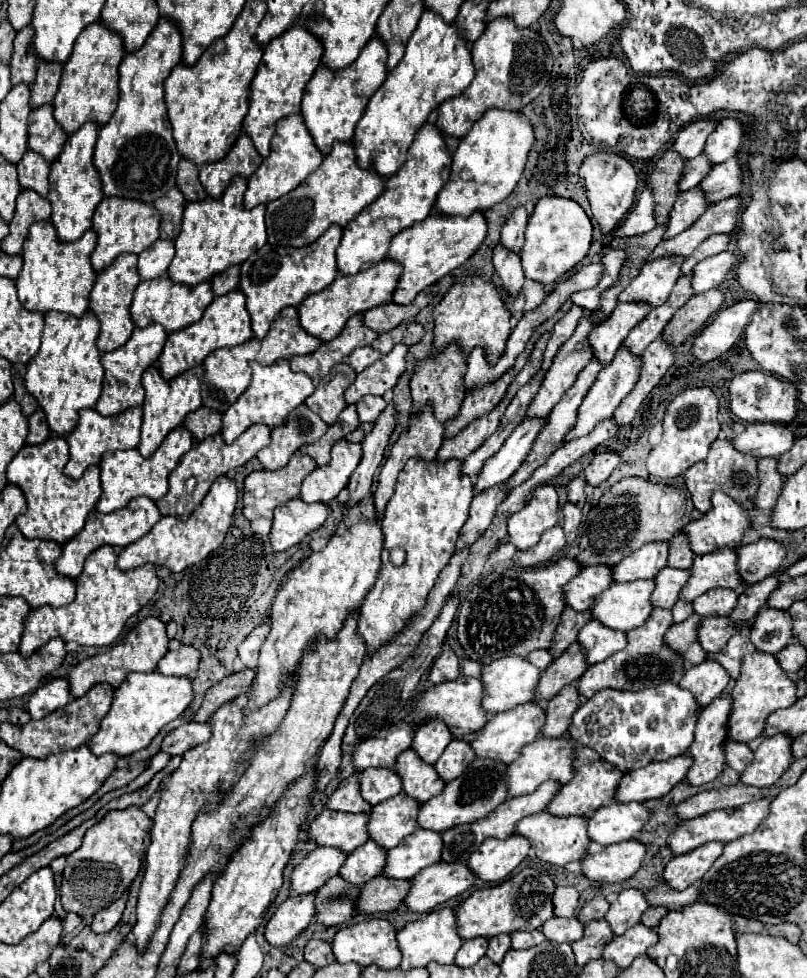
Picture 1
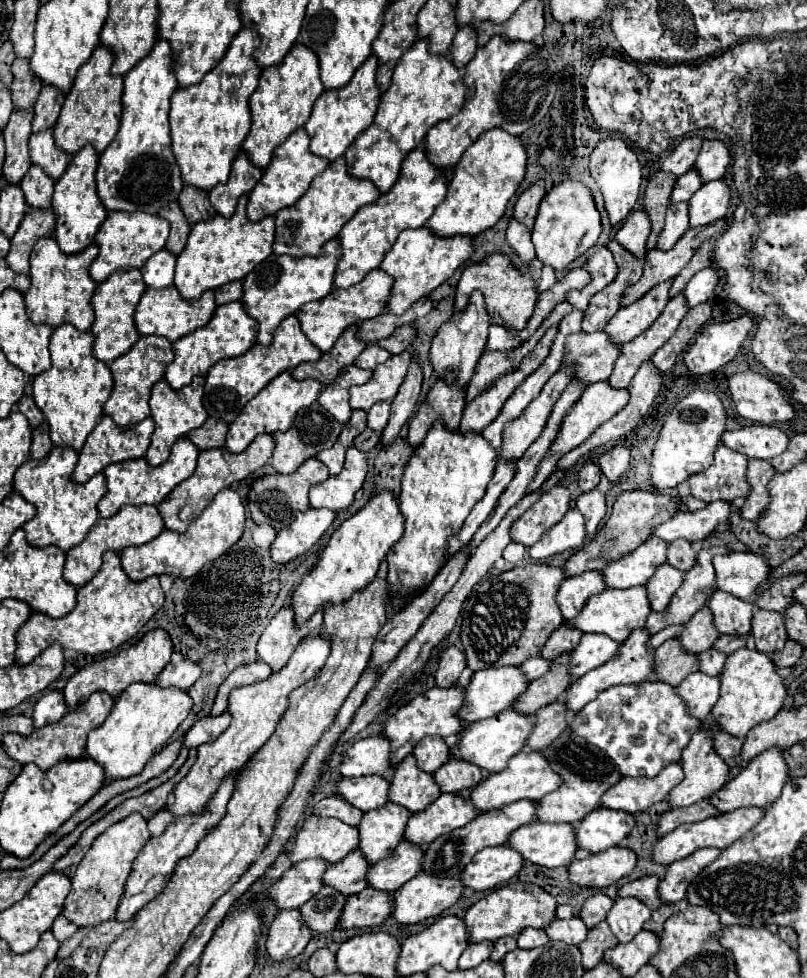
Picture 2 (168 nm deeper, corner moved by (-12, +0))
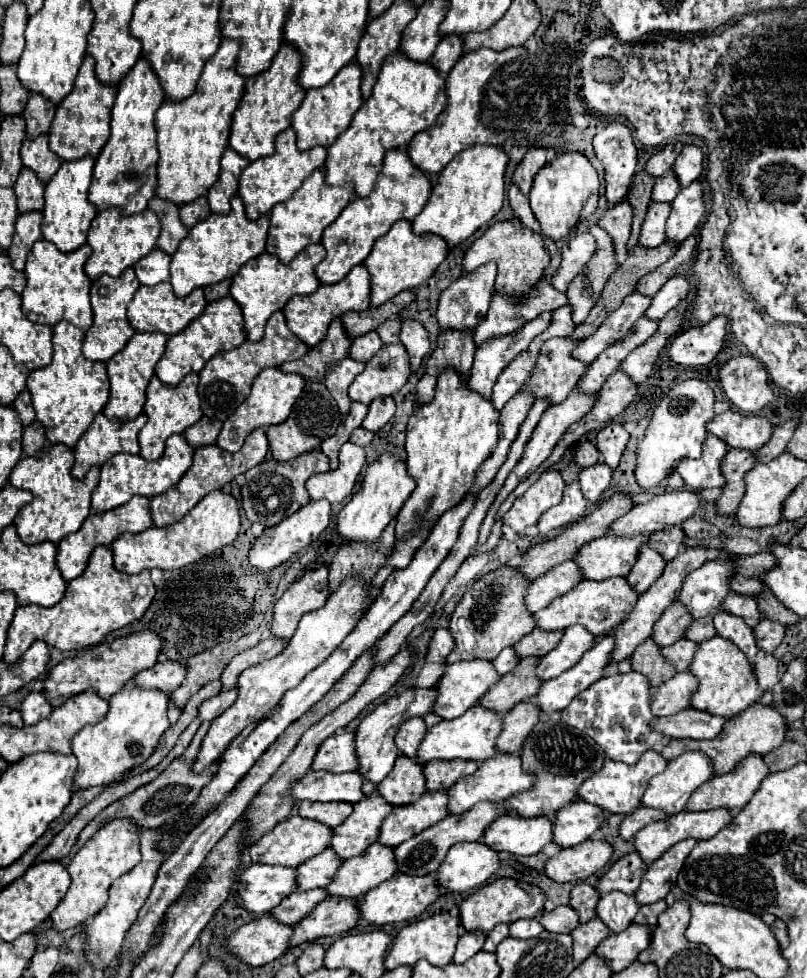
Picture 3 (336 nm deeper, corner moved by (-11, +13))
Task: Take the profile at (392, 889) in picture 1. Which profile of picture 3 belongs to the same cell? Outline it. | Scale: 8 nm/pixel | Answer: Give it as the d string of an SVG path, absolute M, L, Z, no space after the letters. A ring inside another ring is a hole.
M333 896L323 900L311 916L295 924L291 946L311 942L321 936L343 934L355 928L361 918L357 916L357 908L353 908L353 904L357 904L357 900L333 900Z

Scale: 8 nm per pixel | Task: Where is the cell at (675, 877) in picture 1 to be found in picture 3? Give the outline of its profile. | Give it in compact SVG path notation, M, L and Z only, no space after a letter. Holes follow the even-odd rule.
M687 838L675 844L673 848L669 848L659 860L649 864L649 870L641 880L639 890L635 892L639 904L651 904L669 894L669 888L675 884L677 874L695 844L697 844L695 838Z

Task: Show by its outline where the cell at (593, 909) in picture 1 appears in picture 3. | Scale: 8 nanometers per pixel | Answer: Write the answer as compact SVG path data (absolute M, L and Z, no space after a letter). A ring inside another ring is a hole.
M579 882L575 884L575 888L571 890L571 906L579 912L579 920L587 922L591 918L595 918L595 906L599 902L601 894L587 882Z

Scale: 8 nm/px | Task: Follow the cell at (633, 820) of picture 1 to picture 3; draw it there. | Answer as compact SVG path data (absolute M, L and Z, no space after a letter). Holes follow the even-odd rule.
M575 800L573 804L557 812L553 822L553 842L569 848L589 840L591 834L603 826L605 812L601 812L597 804L585 804L583 800Z

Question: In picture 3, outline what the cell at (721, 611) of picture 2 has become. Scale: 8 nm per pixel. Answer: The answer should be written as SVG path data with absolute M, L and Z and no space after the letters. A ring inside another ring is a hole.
M717 610L713 616L713 624L715 624L715 630L719 636L737 644L749 656L749 660L755 662L757 646L755 646L753 630L745 624L745 620L741 620L741 616L729 616L729 612Z

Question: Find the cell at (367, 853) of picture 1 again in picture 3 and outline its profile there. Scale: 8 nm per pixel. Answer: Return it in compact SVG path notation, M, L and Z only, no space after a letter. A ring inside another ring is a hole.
M327 848L319 856L309 858L307 862L299 864L299 874L297 874L297 886L299 890L311 890L329 884L333 876L337 874L337 868L341 866L341 860L333 856L333 848Z

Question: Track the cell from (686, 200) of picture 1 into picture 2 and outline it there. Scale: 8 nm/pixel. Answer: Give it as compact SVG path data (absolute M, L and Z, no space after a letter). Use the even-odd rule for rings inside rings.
M686 203L670 205L666 209L664 229L660 231L660 237L656 241L656 247L662 249L662 251L672 249L674 243L686 233L686 229L688 229L688 205Z

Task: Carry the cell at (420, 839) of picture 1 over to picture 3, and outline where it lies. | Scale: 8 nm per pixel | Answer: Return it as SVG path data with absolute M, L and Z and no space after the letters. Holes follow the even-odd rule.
M375 842L361 856L349 858L341 864L335 880L327 886L327 892L331 896L361 898L377 884L389 880L395 872L395 848Z

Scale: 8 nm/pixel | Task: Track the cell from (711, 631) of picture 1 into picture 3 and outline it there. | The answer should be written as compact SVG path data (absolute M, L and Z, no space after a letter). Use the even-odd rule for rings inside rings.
M675 600L665 614L657 620L655 628L653 628L653 640L659 646L669 646L681 638L685 638L685 628L689 628L689 624L695 618L689 616L689 610L685 608L685 604L681 604L679 600Z

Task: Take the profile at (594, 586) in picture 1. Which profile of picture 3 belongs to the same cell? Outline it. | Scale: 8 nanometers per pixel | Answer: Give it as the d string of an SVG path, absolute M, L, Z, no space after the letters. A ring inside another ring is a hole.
M573 560L551 568L547 574L533 580L525 598L529 612L539 612L541 608L547 608L557 596L563 596L565 592L573 590L581 580L583 572Z

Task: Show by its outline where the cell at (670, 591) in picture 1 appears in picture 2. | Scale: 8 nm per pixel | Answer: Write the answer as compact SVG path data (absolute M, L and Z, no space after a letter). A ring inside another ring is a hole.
M664 563L664 565L660 565L656 569L656 573L644 585L652 611L666 609L666 605L670 603L670 597L674 595L674 591L682 583L682 577L684 577L684 573L678 571L678 569L674 569L668 563Z

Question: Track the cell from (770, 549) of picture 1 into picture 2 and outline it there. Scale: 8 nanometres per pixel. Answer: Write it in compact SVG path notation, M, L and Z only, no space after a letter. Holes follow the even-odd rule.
M750 551L714 557L714 567L716 579L712 589L730 593L742 601L750 601L750 597L756 593L756 587L760 587L770 575L766 559Z

